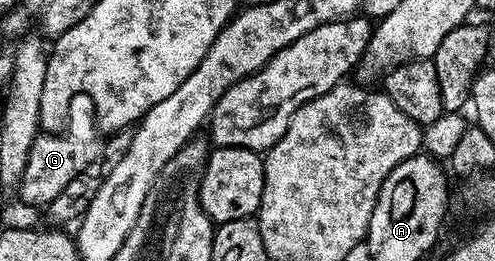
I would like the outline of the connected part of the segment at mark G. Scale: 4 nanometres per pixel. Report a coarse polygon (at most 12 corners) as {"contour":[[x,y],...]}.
{"contour":[[81,92],[64,134],[39,134],[22,180],[24,203],[47,206],[102,152],[94,103]]}

